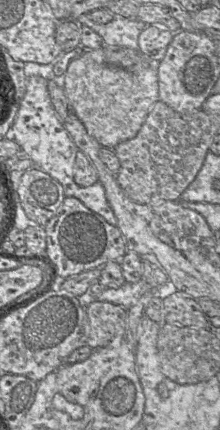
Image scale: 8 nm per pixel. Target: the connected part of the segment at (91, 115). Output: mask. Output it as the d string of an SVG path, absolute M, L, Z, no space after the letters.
M102 49L84 50L83 54L69 64L62 77L62 86L73 112L82 121L88 133L104 148L115 148L118 144L134 138L144 124L151 108L159 101L159 61L146 58L139 68L122 68L104 61Z

